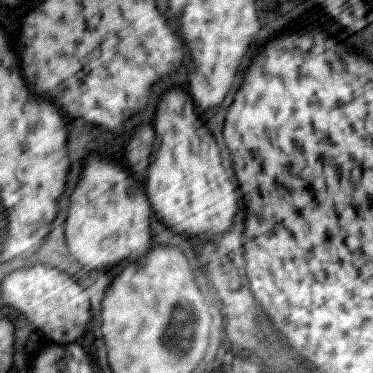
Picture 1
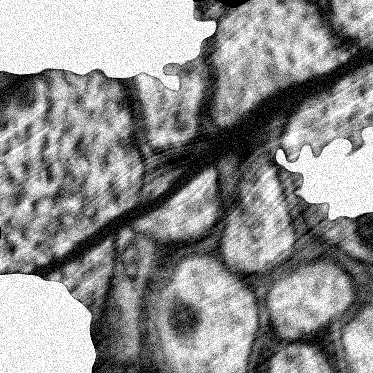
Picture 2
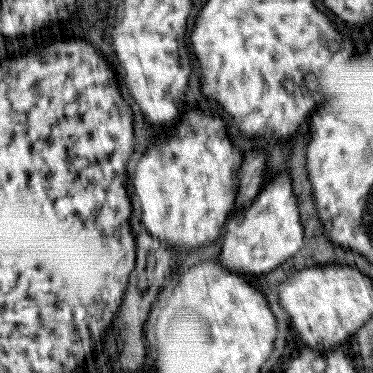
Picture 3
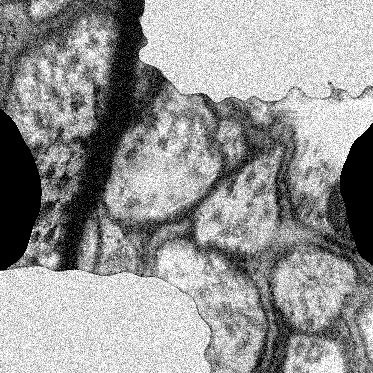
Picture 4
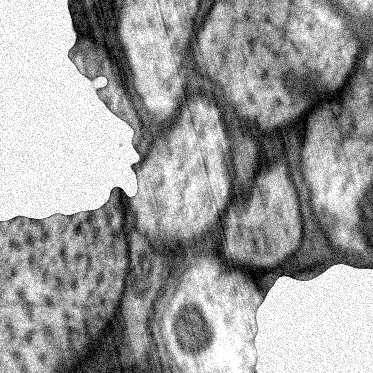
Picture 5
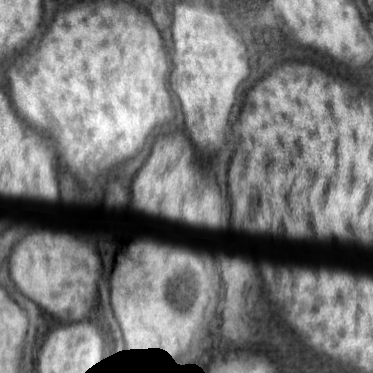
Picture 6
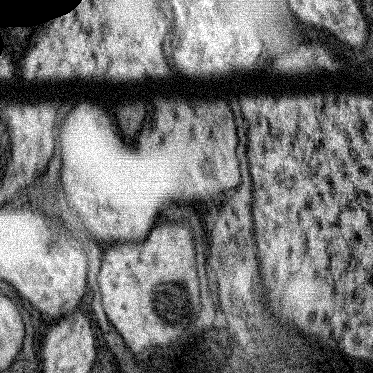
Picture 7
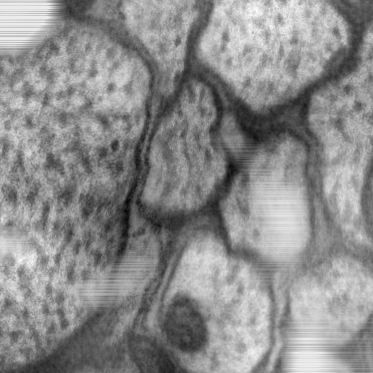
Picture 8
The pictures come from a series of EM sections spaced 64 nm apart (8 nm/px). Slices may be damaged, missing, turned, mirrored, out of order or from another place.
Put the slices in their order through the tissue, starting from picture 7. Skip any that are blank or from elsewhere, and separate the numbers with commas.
7, 8, 4, 1, 5, 3, 6, 2

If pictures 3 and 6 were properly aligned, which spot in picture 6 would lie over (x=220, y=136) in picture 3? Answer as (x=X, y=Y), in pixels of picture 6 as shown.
(x=157, y=155)

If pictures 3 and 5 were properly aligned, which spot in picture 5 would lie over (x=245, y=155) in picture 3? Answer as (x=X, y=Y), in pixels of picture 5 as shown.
(x=238, y=141)

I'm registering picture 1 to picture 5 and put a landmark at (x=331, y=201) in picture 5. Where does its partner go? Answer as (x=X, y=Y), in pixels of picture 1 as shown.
(x=35, y=212)

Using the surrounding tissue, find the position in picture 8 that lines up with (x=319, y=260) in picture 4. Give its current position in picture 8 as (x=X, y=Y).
(x=352, y=281)

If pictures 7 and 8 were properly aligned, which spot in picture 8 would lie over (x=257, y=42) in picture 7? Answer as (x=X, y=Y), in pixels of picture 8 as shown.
(x=124, y=3)

